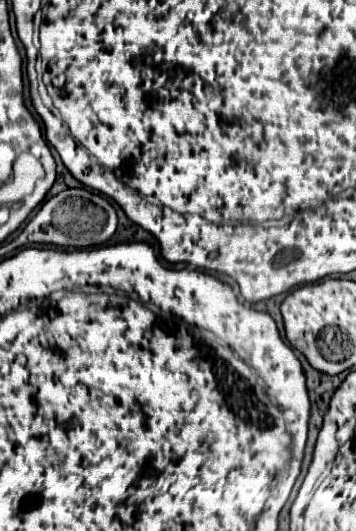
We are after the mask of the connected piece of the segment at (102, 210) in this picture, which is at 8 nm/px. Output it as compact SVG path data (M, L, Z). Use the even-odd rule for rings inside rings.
M65 189L53 195L43 207L35 213L33 221L19 235L19 247L27 243L55 243L69 249L85 249L105 243L117 229L117 213L113 205L99 193L89 189ZM29 237L29 239L23 239Z

